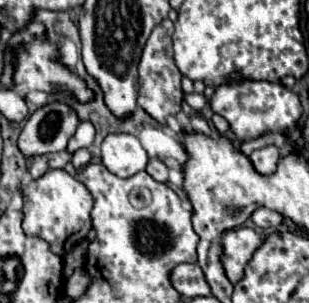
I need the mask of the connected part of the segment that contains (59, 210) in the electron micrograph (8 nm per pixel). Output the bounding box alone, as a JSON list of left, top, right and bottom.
[21,169,91,257]

